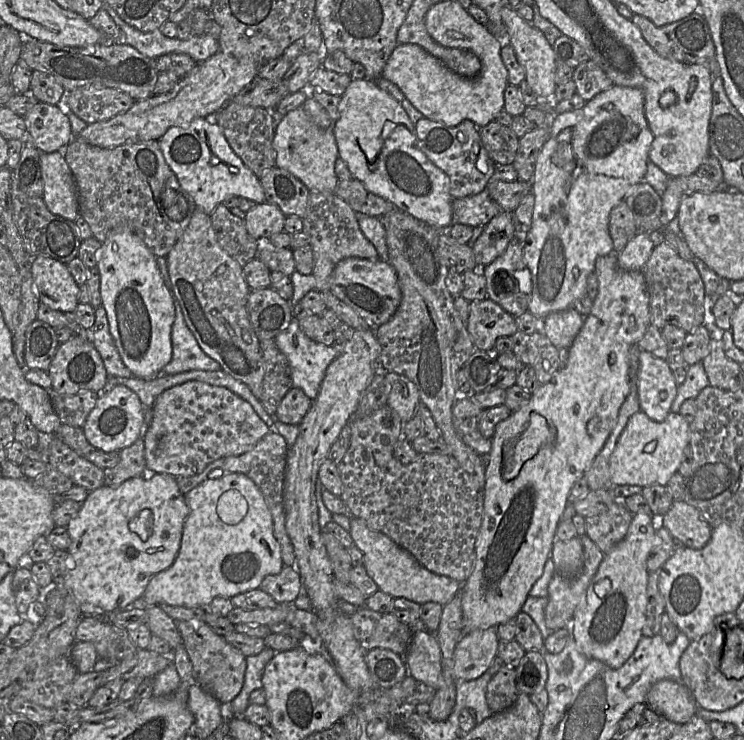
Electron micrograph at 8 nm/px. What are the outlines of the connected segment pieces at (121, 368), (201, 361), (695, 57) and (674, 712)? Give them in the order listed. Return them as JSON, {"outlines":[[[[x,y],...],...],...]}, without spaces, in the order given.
{"outlines":[[[[102,306],[95,309],[95,323],[89,330],[89,334],[91,342],[103,360],[108,375],[121,378],[133,377],[132,372],[125,366],[118,353],[110,334],[106,311]]],[[[175,300],[175,320],[171,332],[172,359],[162,369],[162,375],[174,375],[191,370],[216,371],[220,365],[199,346],[185,323],[178,302]]],[[[701,11],[688,17],[657,27],[648,18],[634,14],[631,21],[640,29],[645,41],[662,57],[685,64],[709,65],[713,75],[717,75],[715,66],[715,46],[706,19]]],[[[669,679],[652,685],[647,697],[646,707],[675,723],[687,723],[698,711],[698,705],[684,686]]]]}

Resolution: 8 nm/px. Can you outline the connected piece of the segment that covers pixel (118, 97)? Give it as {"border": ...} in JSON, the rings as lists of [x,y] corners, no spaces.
{"border":[[[85,86],[66,92],[70,110],[87,124],[127,112],[136,100],[114,88]]]}

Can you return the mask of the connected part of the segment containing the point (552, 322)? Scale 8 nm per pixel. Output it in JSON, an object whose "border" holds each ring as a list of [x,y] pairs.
{"border":[[[573,308],[556,311],[541,320],[542,330],[557,348],[569,349],[583,326],[585,317]]]}

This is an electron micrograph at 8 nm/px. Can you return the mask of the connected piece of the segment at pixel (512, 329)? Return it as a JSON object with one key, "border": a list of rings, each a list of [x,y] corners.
{"border":[[[489,298],[470,301],[469,316],[465,324],[476,350],[483,350],[487,352],[495,351],[495,341],[499,337],[511,337],[518,331],[515,317]]]}

